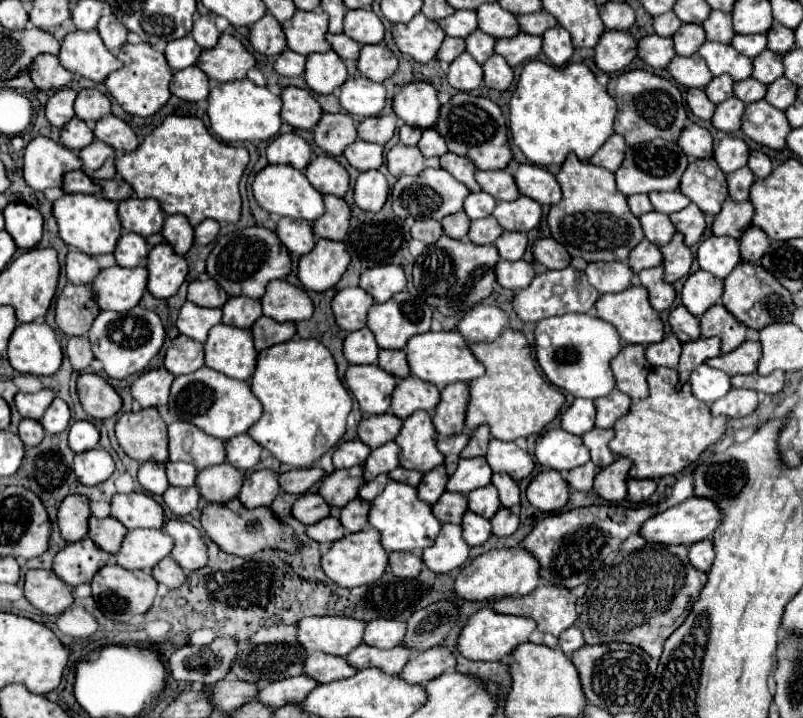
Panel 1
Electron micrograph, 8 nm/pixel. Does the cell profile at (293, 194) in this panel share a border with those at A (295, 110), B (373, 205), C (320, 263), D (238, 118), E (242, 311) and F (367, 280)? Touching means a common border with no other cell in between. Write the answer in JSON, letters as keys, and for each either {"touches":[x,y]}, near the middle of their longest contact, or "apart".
{"A":"apart","B":"apart","C":"apart","D":"apart","E":"apart","F":"apart"}

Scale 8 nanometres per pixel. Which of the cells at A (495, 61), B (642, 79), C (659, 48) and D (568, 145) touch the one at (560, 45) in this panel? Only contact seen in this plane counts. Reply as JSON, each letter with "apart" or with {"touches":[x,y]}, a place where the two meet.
{"A":"apart","B":"apart","C":"apart","D":{"touches":[553,64]}}

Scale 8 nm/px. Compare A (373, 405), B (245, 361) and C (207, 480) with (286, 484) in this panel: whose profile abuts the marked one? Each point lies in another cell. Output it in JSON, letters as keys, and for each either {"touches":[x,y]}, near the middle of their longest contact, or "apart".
{"A":"apart","B":"apart","C":"apart"}

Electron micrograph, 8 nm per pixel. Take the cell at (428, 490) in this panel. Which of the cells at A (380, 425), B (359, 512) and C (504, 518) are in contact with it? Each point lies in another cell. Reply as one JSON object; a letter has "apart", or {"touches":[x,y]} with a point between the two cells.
{"A":"apart","B":"apart","C":"apart"}

